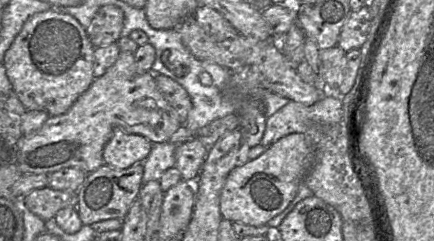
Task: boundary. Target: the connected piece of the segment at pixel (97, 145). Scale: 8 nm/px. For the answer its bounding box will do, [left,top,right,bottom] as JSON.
[17,52,182,174]

